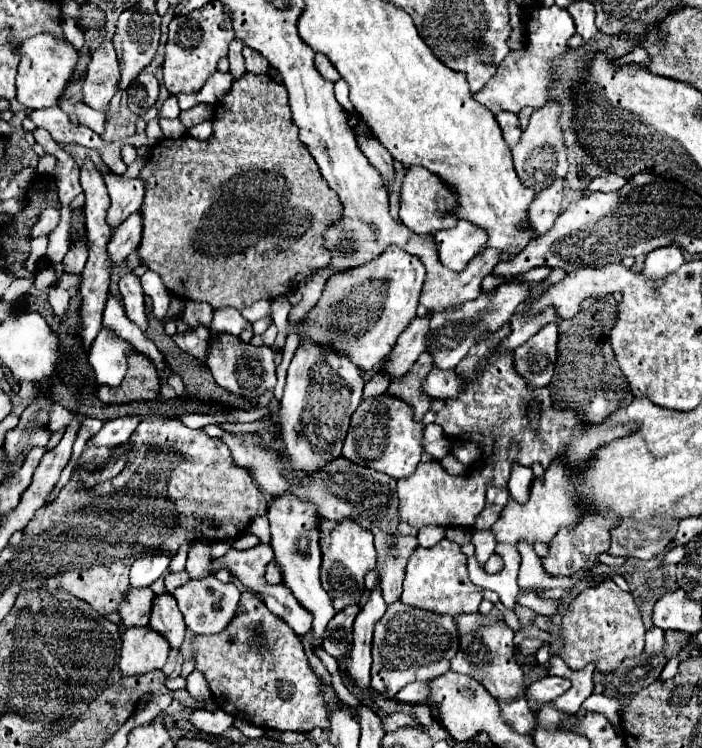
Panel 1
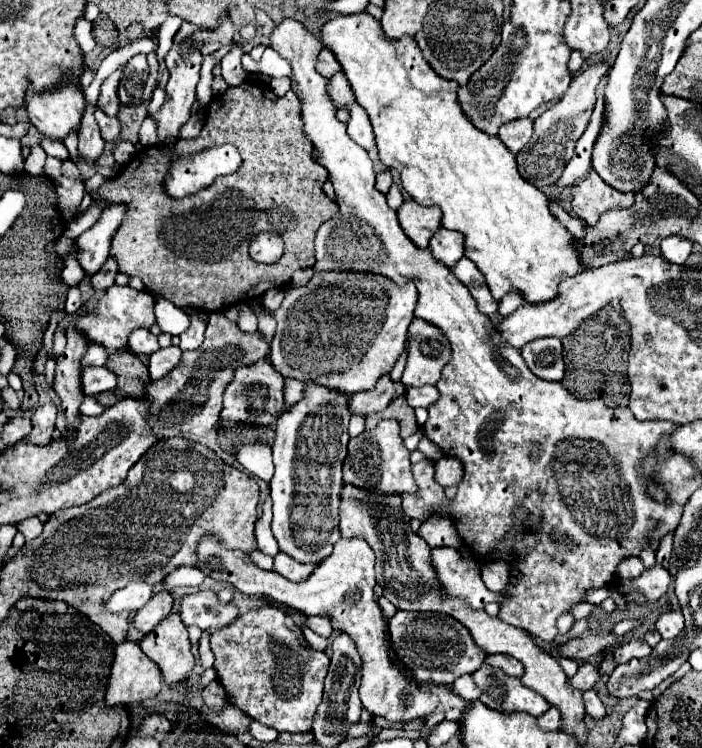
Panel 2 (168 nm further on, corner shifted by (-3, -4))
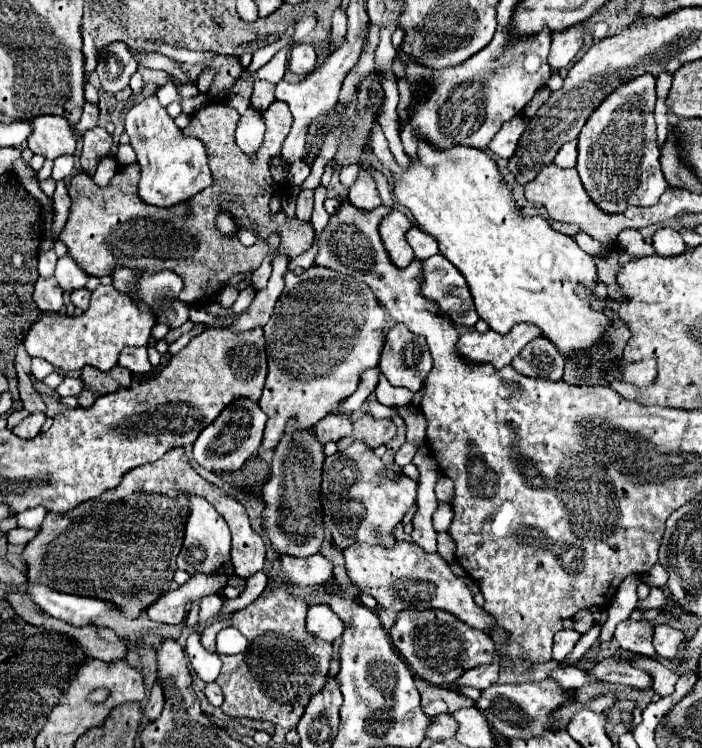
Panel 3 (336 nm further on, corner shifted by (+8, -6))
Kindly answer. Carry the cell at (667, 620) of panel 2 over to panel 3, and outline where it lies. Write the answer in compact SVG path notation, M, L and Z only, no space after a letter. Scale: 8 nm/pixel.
M660 624L654 628L654 648L662 658L674 660L682 650L682 642L684 642L682 630L676 630L668 624Z

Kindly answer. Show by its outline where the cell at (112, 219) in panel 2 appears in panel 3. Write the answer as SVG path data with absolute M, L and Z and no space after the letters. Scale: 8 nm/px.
M64 256L64 258L58 260L54 278L56 278L58 286L60 286L64 292L80 290L80 288L84 288L84 284L88 282L86 272L84 272L70 256Z

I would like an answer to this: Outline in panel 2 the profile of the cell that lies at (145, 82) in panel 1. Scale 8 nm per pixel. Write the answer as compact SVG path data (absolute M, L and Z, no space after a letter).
M145 54L133 56L125 64L123 78L121 78L121 84L119 84L119 100L121 100L123 106L137 108L143 102L141 94L143 94L147 78L149 78L149 64L147 64Z

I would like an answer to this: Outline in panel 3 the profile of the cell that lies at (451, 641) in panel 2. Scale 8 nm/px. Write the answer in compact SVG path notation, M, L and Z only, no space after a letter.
M402 610L390 630L390 638L406 664L412 666L412 672L436 686L450 686L462 672L494 660L492 638L444 610Z

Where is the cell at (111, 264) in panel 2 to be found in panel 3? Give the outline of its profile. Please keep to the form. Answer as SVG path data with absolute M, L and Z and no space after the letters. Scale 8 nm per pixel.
M80 288L80 292L72 292L72 302L76 304L76 308L80 308L82 312L88 310L88 304L90 304L90 292L86 288Z

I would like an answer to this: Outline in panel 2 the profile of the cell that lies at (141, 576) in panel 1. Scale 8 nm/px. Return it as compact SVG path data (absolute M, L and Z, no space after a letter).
M131 582L125 588L117 590L109 602L107 602L107 610L111 612L119 612L119 610L129 610L135 612L141 606L145 606L145 602L153 596L153 586L145 584L145 582Z

